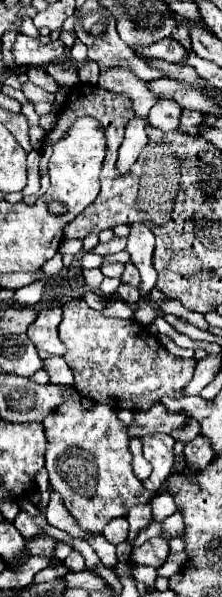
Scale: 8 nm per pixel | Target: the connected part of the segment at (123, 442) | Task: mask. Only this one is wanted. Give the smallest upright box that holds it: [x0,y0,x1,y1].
[42,399,158,533]

